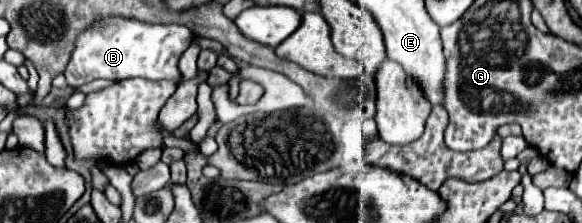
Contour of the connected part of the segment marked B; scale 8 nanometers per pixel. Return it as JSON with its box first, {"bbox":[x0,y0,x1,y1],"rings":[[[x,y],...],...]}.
{"bbox":[65,19,193,89],"rings":[[[103,19],[95,23],[87,33],[79,35],[77,47],[65,69],[67,83],[77,89],[93,79],[131,79],[143,77],[149,81],[181,81],[177,61],[189,47],[193,33],[185,25],[149,25],[133,19]]]}

